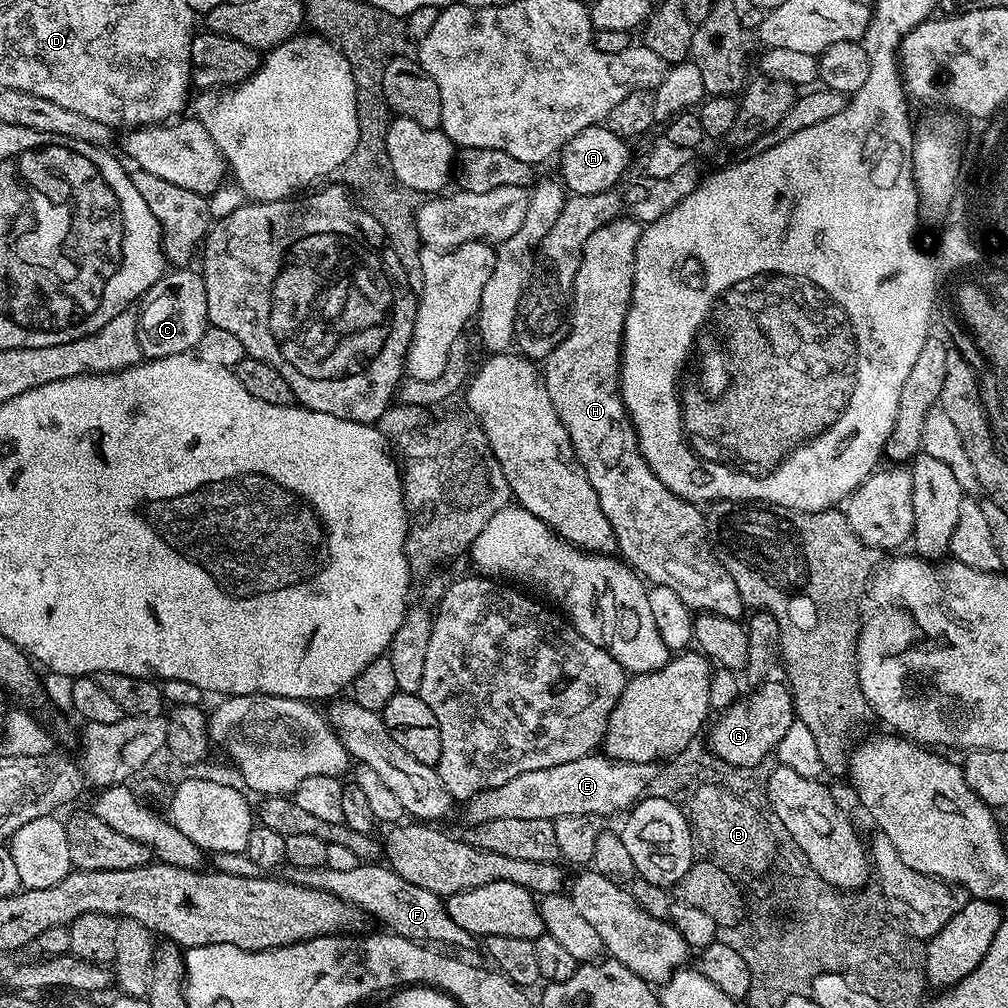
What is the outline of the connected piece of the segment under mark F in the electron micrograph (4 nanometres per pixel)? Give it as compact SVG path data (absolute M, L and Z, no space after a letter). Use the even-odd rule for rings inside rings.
M362 862L354 866L354 870L330 870L325 866L314 870L289 867L287 871L287 879L293 884L326 890L339 896L371 919L373 916L374 919L381 920L384 923L381 925L393 936L417 942L430 939L450 942L454 947L473 947L474 938L462 926L458 926L454 918L450 918L447 903L441 896L430 890L422 890L422 886L414 886L414 882L406 882L406 878L399 876L387 863Z

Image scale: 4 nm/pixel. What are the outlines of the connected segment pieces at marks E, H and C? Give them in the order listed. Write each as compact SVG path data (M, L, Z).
M603 754L583 756L574 762L562 762L560 766L518 774L518 778L510 778L510 782L502 782L502 786L479 792L463 805L464 816L468 819L469 825L490 822L494 818L542 818L553 821L566 818L566 814L590 814L607 818L615 812L627 813L651 789L657 771L656 764L613 760L612 757Z
M621 215L619 220L611 220L606 222L606 226L598 226L598 230L594 230L594 234L586 238L586 246L582 250L578 274L572 287L568 333L542 361L542 375L546 390L550 394L550 402L554 402L554 410L558 410L558 418L562 418L570 434L570 442L574 446L578 462L582 462L590 478L590 486L594 486L594 494L598 494L602 514L606 514L614 530L619 555L649 585L666 586L674 590L688 609L697 613L713 612L719 616L740 620L745 615L746 605L738 594L738 586L734 586L734 578L730 578L730 574L726 574L726 566L718 562L716 551L708 538L705 513L689 500L678 498L678 494L664 486L658 474L650 470L646 458L640 452L632 418L620 396L620 352L624 348L626 314L632 304L636 247L640 245L641 231L641 221Z
M188 266L173 267L165 271L164 275L158 278L158 282L154 282L154 286L150 286L150 290L144 293L138 308L141 357L157 360L192 352L210 326L206 310L206 282L199 271L191 272L192 270Z

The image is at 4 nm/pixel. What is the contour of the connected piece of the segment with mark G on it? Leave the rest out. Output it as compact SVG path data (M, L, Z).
M769 678L759 685L752 693L741 695L732 705L723 709L716 721L711 721L707 729L706 747L716 756L728 757L739 764L752 764L760 756L771 757L776 751L778 742L786 730L790 730L796 714L796 708L792 704L792 690L783 679Z

